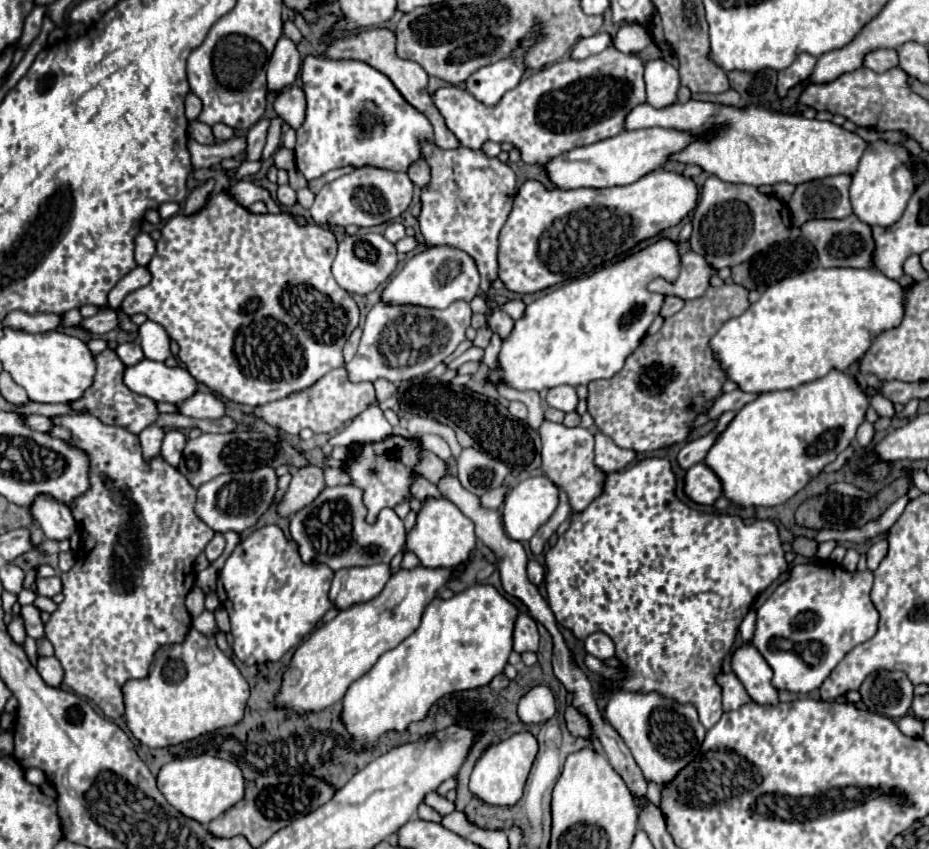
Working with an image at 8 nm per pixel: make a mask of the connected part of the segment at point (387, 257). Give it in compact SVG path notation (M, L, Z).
M357 234L347 236L337 250L337 258L333 262L333 278L341 288L345 288L349 294L369 294L377 286L381 286L397 268L397 250L395 246L381 234Z

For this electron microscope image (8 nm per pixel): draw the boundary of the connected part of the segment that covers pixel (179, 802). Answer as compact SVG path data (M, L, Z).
M203 754L203 756L181 758L165 764L157 774L157 788L177 812L207 826L211 820L221 816L227 808L243 800L245 778L237 764Z

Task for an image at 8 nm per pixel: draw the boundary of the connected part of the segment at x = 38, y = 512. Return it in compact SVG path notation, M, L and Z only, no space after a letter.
M49 496L37 498L31 508L31 514L39 522L49 540L55 542L69 540L71 534L77 530L77 522L71 516L71 510L65 504L51 500Z

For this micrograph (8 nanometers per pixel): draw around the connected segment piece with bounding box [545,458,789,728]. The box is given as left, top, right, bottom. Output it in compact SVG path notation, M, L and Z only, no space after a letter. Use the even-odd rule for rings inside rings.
M643 458L639 462L635 462L633 466L627 466L619 472L611 472L605 476L603 482L603 492L583 510L583 512L575 512L571 514L569 522L569 530L559 536L557 544L551 546L545 552L545 588L547 588L547 600L549 606L557 618L557 624L571 630L573 636L584 641L589 634L593 634L595 630L605 632L617 648L617 658L623 662L623 666L629 670L631 678L617 682L623 690L633 690L633 692L659 692L667 698L675 698L681 704L693 704L699 712L699 720L705 728L713 728L721 716L723 716L723 708L721 708L721 688L715 682L717 672L721 670L721 662L725 658L725 654L729 652L737 628L741 624L741 620L745 618L745 614L749 612L753 600L757 594L761 594L771 582L775 582L783 572L787 572L787 562L783 556L783 548L781 548L781 540L779 540L779 532L777 526L771 520L757 520L753 524L745 524L739 516L735 514L705 514L699 512L695 508L689 508L687 504L683 504L677 494L675 494L675 486L677 486L677 476L671 470L671 462L667 458ZM721 640L723 648L715 650L713 642Z

